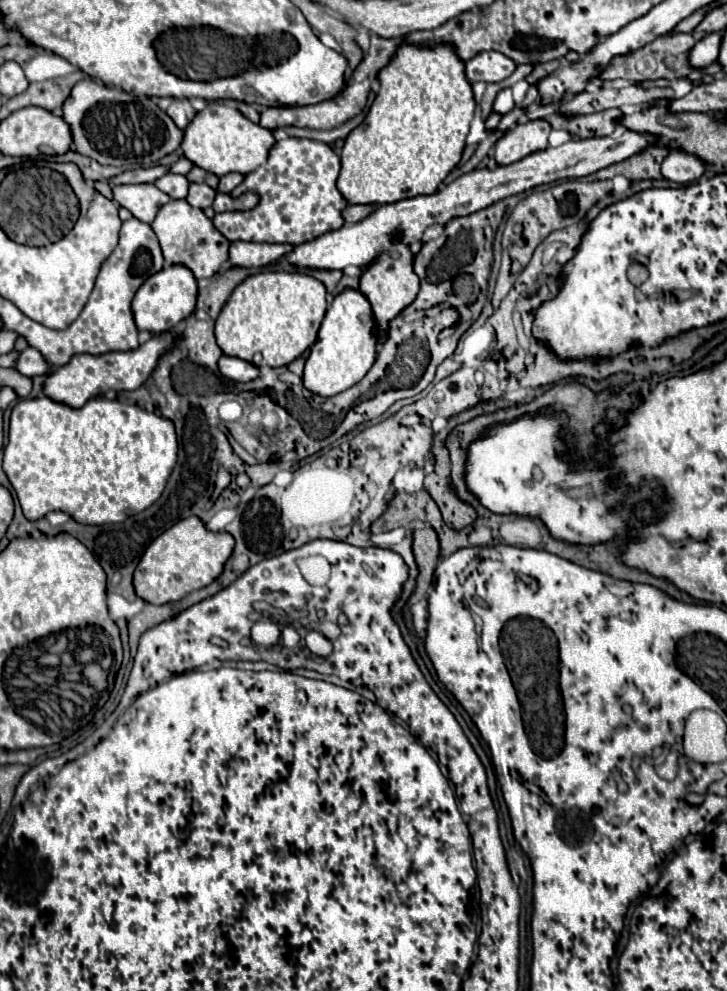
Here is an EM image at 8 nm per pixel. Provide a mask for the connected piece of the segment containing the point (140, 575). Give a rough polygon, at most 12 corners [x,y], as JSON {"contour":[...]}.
{"contour":[[186,517],[144,551],[134,589],[146,603],[210,585],[234,549]]}

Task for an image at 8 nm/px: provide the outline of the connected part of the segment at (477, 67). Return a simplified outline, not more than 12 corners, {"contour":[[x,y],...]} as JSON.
{"contour":[[498,51],[466,61],[470,81],[502,81],[516,63]]}

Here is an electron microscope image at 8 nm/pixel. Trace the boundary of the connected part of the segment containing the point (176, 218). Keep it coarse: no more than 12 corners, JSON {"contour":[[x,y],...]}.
{"contour":[[184,199],[160,207],[152,229],[166,265],[196,279],[228,263],[228,239]]}

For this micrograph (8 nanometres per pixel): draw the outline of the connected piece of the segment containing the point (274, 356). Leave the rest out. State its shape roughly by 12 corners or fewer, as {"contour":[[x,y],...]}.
{"contour":[[246,277],[216,319],[224,355],[282,367],[316,341],[326,287]]}

